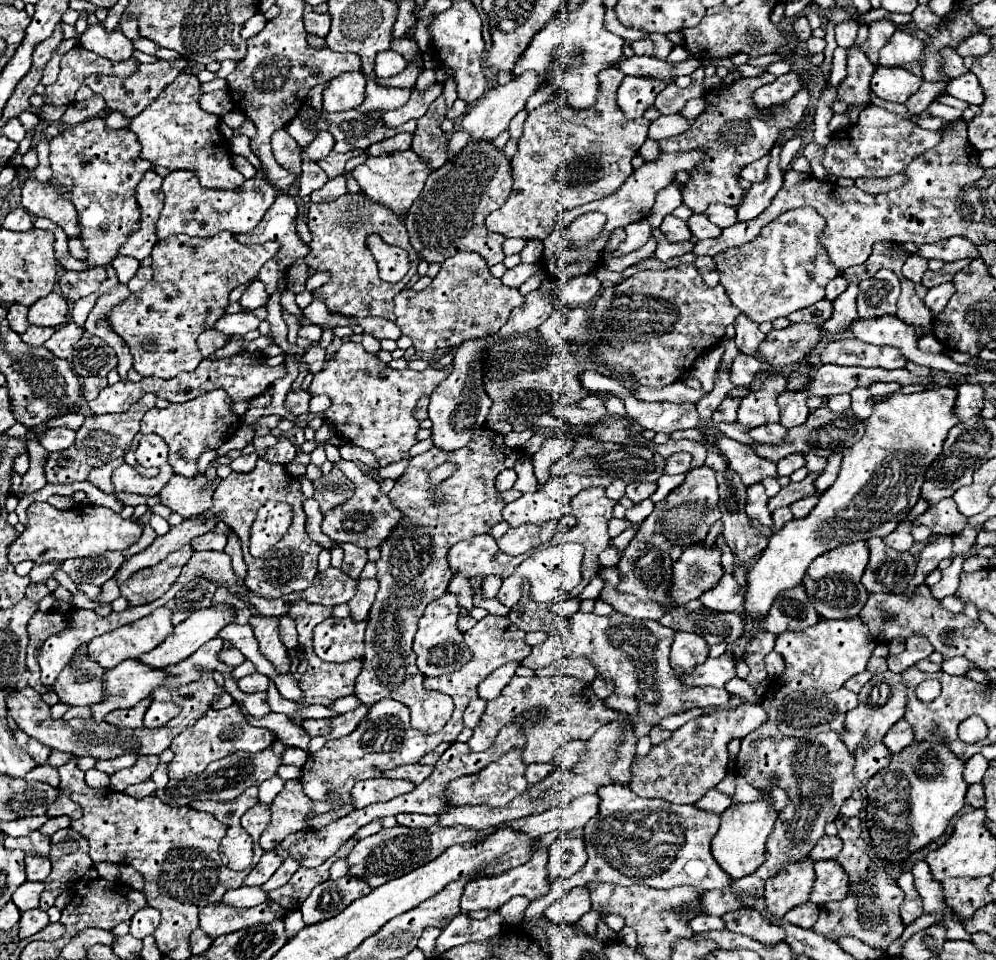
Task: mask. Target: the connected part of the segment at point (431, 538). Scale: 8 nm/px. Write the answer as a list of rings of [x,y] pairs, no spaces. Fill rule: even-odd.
[[[483,427],[479,431],[473,433],[473,439],[469,445],[465,445],[459,451],[441,451],[431,447],[429,451],[413,457],[407,465],[407,471],[403,473],[401,479],[397,479],[395,487],[387,493],[387,497],[391,499],[393,507],[401,511],[401,521],[395,525],[395,529],[391,531],[391,535],[381,543],[381,559],[377,561],[377,581],[379,581],[379,591],[377,591],[377,599],[369,611],[369,625],[365,631],[365,657],[363,657],[363,669],[357,677],[355,683],[355,695],[359,697],[361,703],[365,705],[373,705],[385,697],[401,701],[403,705],[407,705],[410,711],[411,727],[423,731],[423,733],[439,733],[441,727],[447,723],[447,719],[451,719],[454,710],[454,703],[451,697],[431,689],[423,687],[423,673],[417,669],[415,665],[415,653],[411,649],[413,645],[413,635],[417,631],[417,621],[423,615],[425,607],[443,597],[447,593],[447,585],[451,581],[451,569],[447,563],[447,551],[469,537],[475,535],[483,535],[489,533],[489,529],[497,523],[501,523],[501,511],[505,507],[497,487],[495,487],[495,477],[505,471],[515,467],[515,463],[521,459],[523,449],[513,449],[507,447],[503,441],[503,435]],[[443,461],[453,461],[457,463],[457,471],[455,475],[451,475],[441,487],[439,493],[443,495],[443,503],[441,505],[433,505],[433,495],[427,489],[427,475],[431,469],[435,469],[437,465],[441,465]]]

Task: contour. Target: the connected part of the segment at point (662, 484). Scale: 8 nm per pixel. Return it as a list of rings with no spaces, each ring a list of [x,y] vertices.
[[[663,475],[659,481],[657,481],[657,491],[651,495],[651,501],[657,503],[661,499],[665,499],[675,487],[679,487],[679,483],[683,481],[683,475]]]

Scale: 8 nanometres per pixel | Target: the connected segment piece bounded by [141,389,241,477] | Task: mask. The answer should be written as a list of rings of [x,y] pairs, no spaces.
[[[215,389],[183,405],[169,405],[165,409],[153,407],[141,419],[141,435],[157,433],[163,437],[163,441],[169,445],[169,465],[173,467],[173,473],[195,477],[199,475],[199,455],[209,449],[219,449],[241,427],[241,417],[231,411],[231,403],[231,397],[223,389]]]

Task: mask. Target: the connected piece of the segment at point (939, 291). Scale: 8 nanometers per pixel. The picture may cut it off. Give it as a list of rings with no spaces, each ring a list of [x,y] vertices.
[[[943,283],[939,287],[933,287],[933,289],[929,289],[929,293],[925,297],[925,305],[931,309],[933,315],[939,315],[953,293],[955,293],[955,285],[953,283]]]

